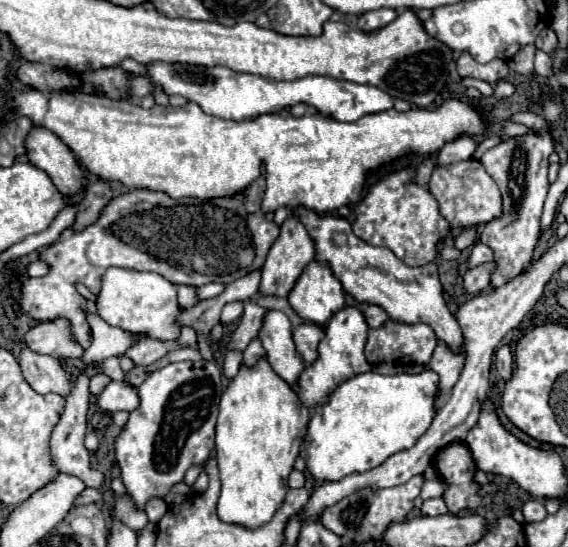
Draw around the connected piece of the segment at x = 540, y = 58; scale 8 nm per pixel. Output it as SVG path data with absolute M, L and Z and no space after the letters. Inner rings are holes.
M535 51L535 75L551 75L551 57L543 51Z

